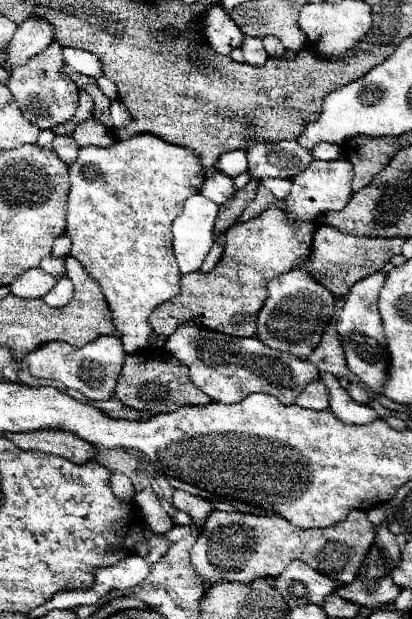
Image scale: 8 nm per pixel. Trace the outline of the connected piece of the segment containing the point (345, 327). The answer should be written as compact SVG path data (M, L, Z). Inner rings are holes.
M373 273L361 281L357 281L345 297L345 303L343 303L343 309L341 309L337 327L335 327L341 337L347 367L375 393L381 393L381 385L385 381L385 369L389 363L383 325L381 325L381 317L377 311L377 297L379 297L383 281L385 281L385 273Z

